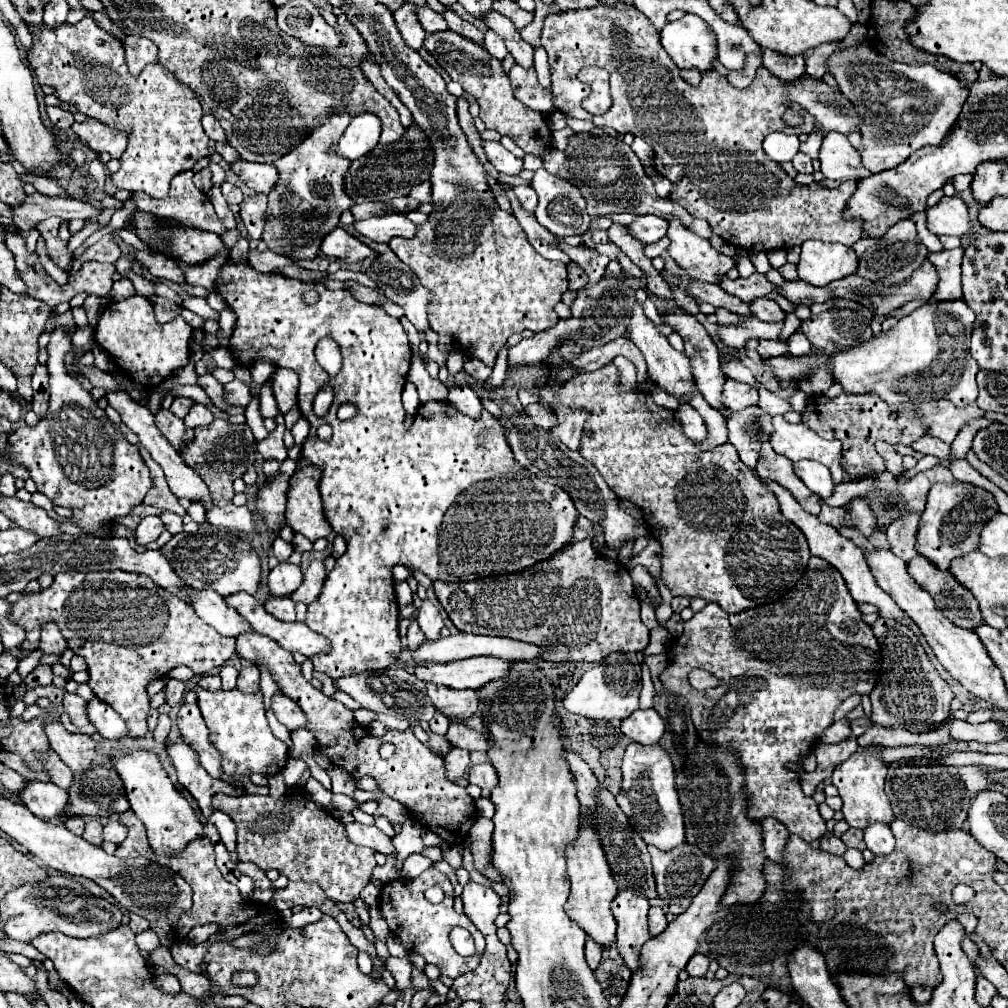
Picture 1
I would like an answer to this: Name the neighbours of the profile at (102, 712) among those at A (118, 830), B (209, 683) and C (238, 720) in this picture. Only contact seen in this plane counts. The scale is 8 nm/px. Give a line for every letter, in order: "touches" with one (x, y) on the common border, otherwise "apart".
A: apart
B: apart
C: apart

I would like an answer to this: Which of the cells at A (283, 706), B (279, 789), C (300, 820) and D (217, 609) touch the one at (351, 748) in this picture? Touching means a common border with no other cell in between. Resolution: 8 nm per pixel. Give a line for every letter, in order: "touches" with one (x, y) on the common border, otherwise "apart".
A: touches (297, 705)
B: apart
C: apart
D: touches (244, 634)

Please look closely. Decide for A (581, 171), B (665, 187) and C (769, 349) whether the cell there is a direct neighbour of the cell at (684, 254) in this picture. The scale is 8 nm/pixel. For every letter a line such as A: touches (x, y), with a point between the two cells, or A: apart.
A: touches (688, 229)
B: apart
C: apart

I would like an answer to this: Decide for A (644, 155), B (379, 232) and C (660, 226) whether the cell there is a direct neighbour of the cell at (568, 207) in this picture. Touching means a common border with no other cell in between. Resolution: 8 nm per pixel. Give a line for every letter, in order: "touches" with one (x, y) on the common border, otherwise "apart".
A: apart
B: apart
C: apart

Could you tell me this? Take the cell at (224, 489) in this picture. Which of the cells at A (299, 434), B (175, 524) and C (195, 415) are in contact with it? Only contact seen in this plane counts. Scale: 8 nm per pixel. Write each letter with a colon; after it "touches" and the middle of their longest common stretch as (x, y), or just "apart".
A: apart
B: apart
C: touches (204, 425)

